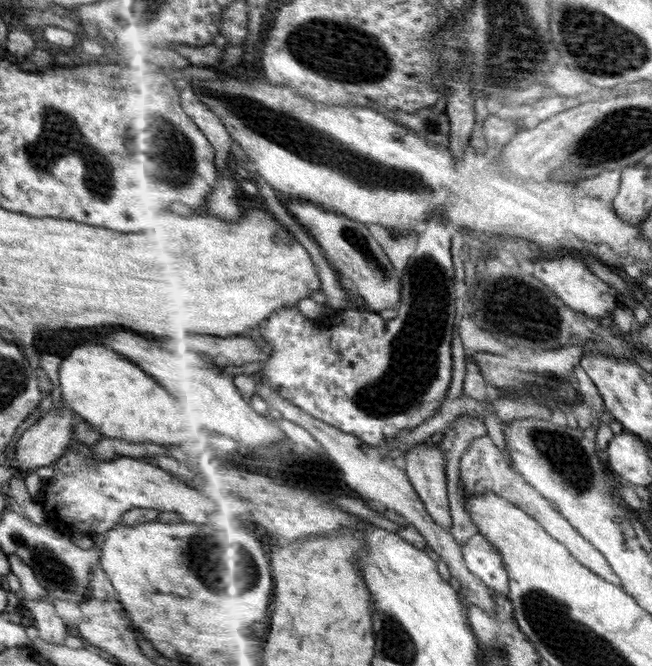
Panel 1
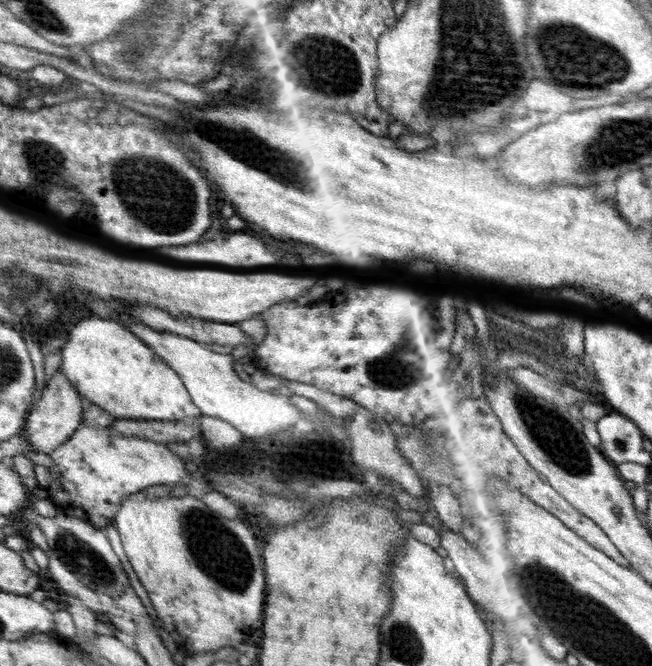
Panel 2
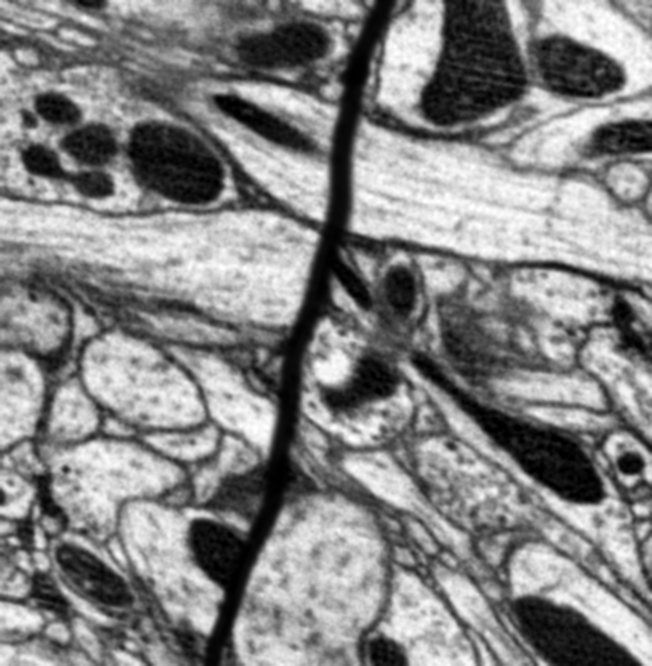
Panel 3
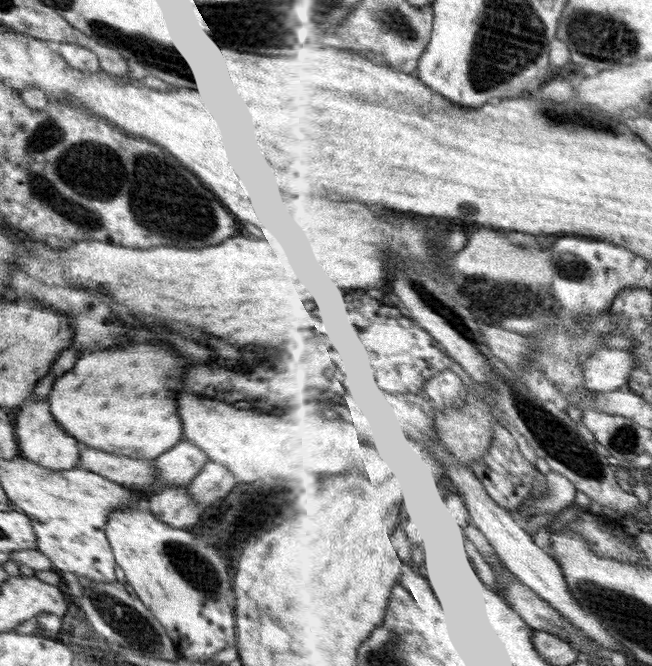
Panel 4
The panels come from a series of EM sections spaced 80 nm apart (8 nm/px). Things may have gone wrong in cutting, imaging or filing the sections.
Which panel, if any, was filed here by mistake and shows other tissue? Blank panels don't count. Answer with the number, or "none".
none

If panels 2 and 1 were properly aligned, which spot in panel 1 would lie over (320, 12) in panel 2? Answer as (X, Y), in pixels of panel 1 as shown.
(335, 0)

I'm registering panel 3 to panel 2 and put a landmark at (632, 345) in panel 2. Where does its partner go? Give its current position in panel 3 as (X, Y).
(629, 371)

